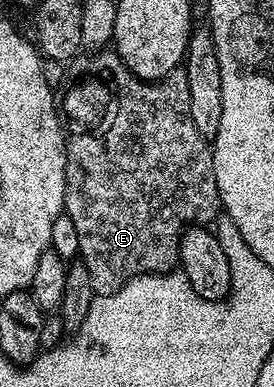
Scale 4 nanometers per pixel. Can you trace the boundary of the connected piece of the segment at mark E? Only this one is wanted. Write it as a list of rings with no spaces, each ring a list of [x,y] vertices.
[[[99,49],[74,60],[75,76],[71,79],[71,88],[61,95],[61,122],[65,128],[67,140],[67,192],[65,193],[65,214],[73,217],[73,226],[77,228],[79,259],[89,269],[89,281],[96,295],[117,293],[130,279],[139,275],[161,275],[165,271],[176,270],[179,262],[179,239],[192,225],[207,225],[220,214],[221,204],[217,177],[215,176],[215,152],[212,144],[193,125],[193,113],[189,113],[189,81],[187,72],[176,69],[164,79],[138,79],[111,49]]]

